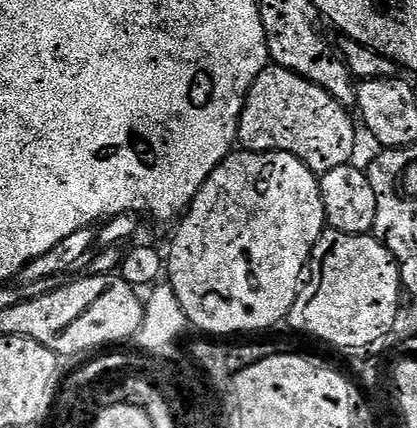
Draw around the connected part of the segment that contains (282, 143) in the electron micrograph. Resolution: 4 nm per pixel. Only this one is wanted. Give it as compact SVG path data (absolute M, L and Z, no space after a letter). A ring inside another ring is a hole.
M277 65L267 66L257 82L246 94L242 120L238 124L238 143L248 151L283 151L300 157L316 173L325 173L345 167L355 158L354 132L356 124L350 120L347 108L336 97L332 97L320 85L292 73Z

